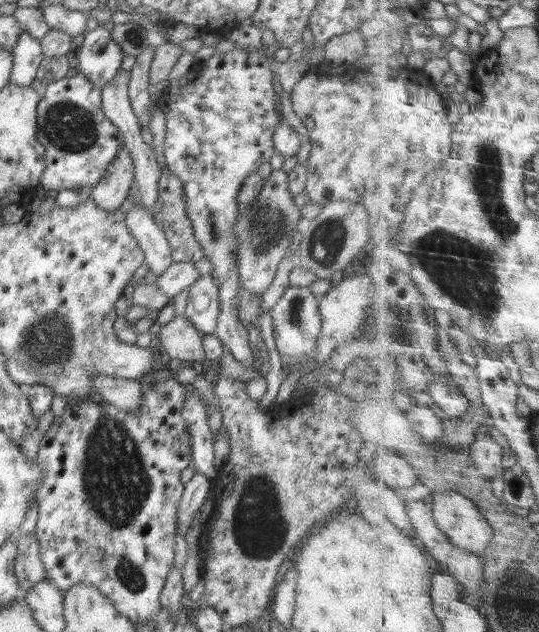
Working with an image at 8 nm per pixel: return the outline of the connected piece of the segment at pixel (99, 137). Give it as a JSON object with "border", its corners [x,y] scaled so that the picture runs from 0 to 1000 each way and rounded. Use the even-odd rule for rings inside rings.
{"border":[[[147,116],[135,122],[119,122],[111,127],[96,125],[83,136],[78,155],[69,168],[69,223],[83,236],[83,267],[74,280],[80,301],[135,299],[143,296],[173,296],[191,280],[206,253],[217,247],[230,217],[223,214],[219,201],[189,176],[189,150],[158,119]]]}

